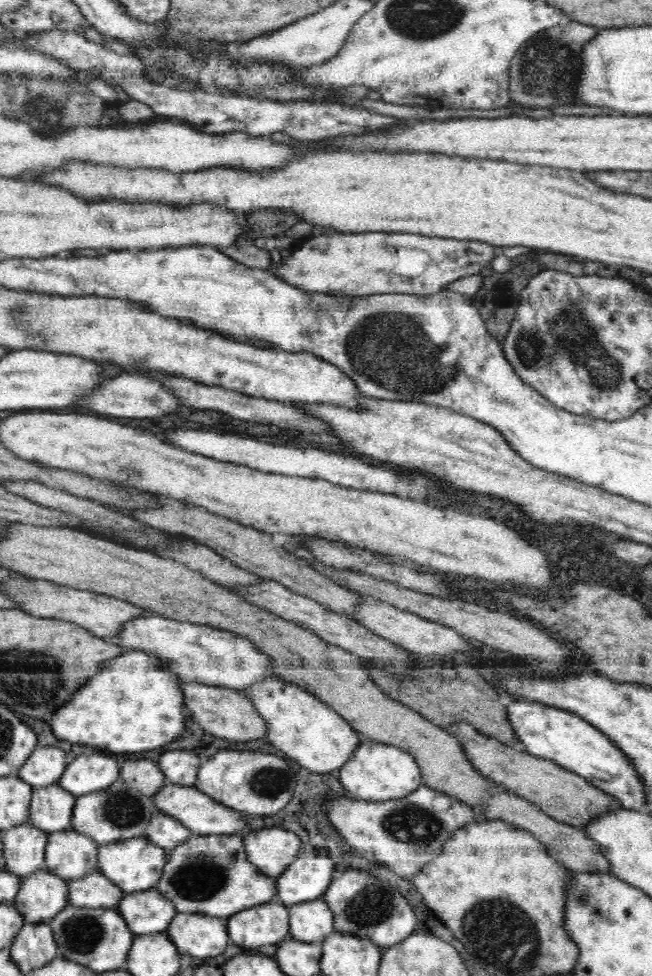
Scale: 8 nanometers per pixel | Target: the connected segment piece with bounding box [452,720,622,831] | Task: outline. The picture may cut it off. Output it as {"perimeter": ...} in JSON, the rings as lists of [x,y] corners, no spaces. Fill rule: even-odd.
{"perimeter":[[[463,720],[456,722],[456,728],[452,728],[452,732],[464,747],[464,753],[472,766],[481,775],[504,785],[510,792],[535,804],[547,816],[557,821],[585,831],[592,820],[604,817],[613,807],[622,807],[612,796],[594,787],[582,776],[562,768],[553,760],[504,745],[490,736],[480,734],[476,728]]]}

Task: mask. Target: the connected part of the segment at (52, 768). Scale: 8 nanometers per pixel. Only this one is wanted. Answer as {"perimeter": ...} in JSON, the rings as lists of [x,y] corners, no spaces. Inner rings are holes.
{"perimeter":[[[40,745],[22,764],[16,775],[33,787],[58,783],[71,756],[54,746]]]}

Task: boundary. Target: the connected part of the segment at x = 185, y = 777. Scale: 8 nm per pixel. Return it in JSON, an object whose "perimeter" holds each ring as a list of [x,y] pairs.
{"perimeter":[[[170,750],[160,758],[160,770],[167,783],[194,787],[199,771],[200,758],[188,750]]]}

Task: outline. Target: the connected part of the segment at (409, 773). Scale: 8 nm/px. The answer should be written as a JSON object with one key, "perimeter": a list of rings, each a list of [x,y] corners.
{"perimeter":[[[374,742],[370,746],[361,744],[337,773],[348,797],[354,800],[372,802],[398,800],[408,796],[423,784],[419,765],[411,754],[391,745]]]}

